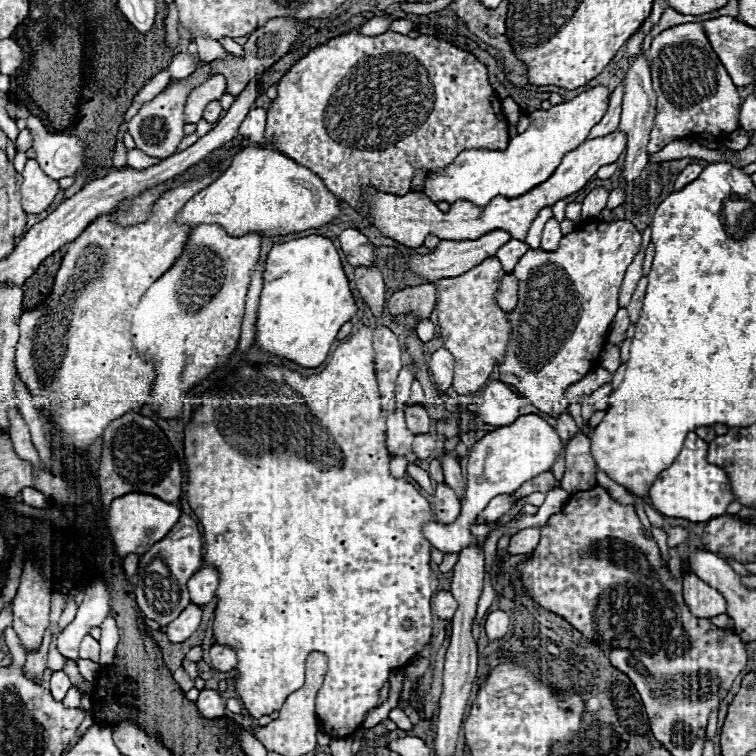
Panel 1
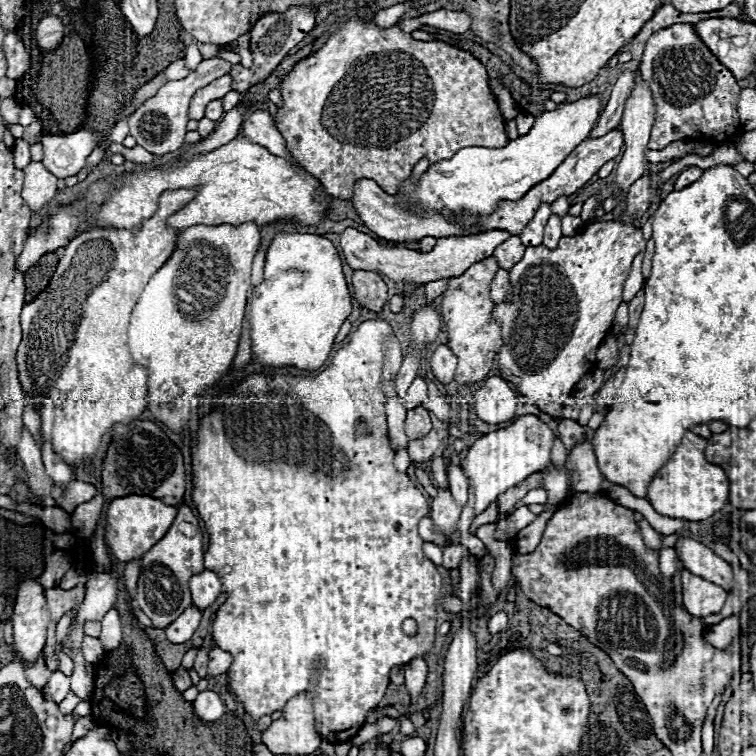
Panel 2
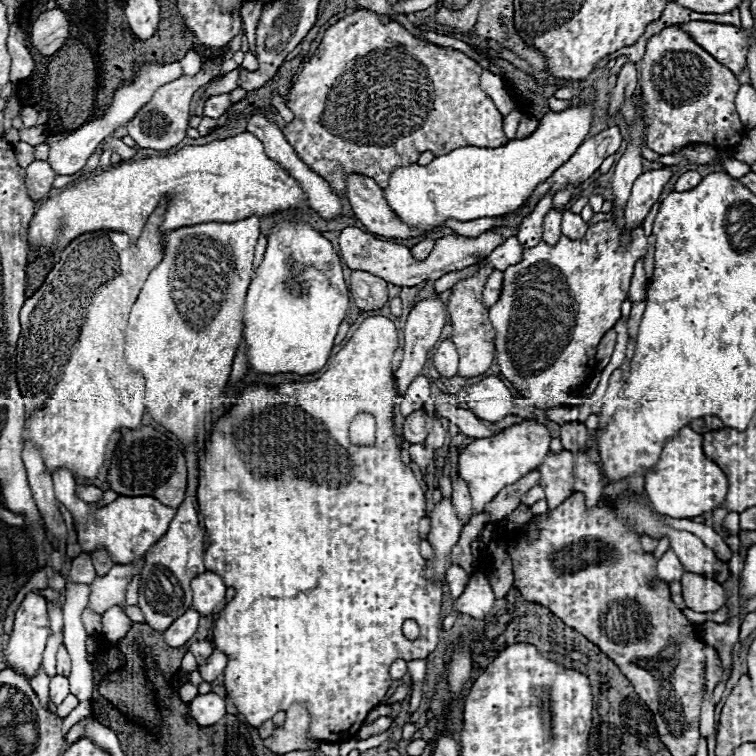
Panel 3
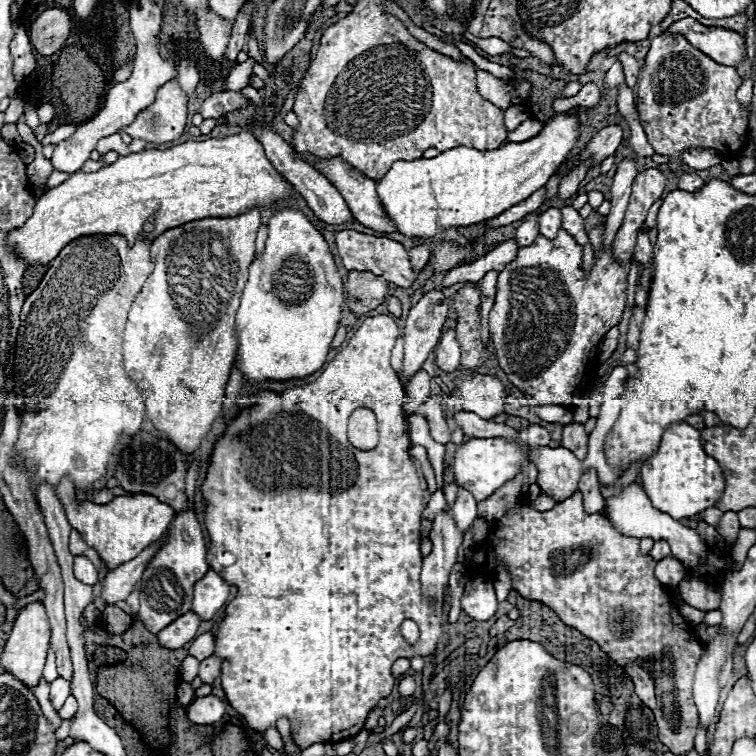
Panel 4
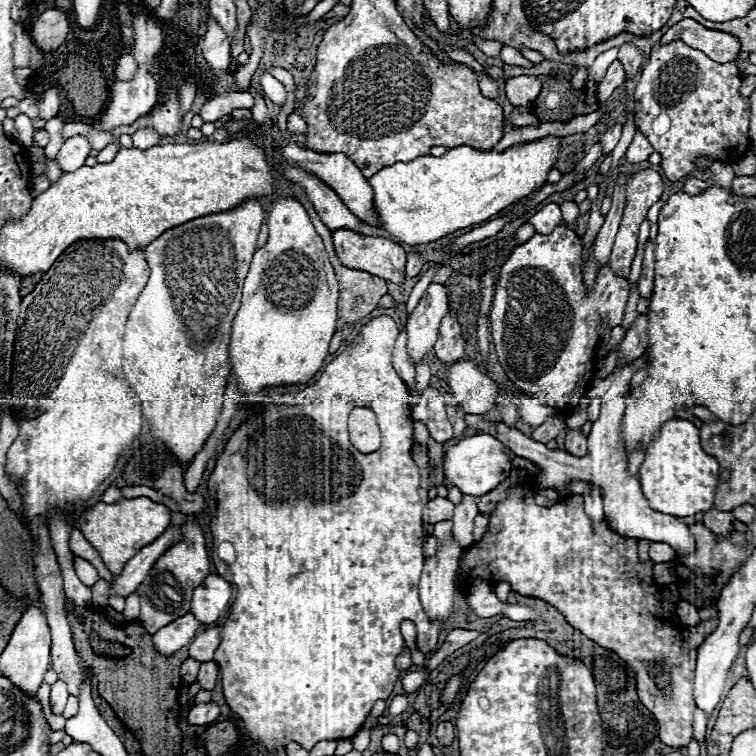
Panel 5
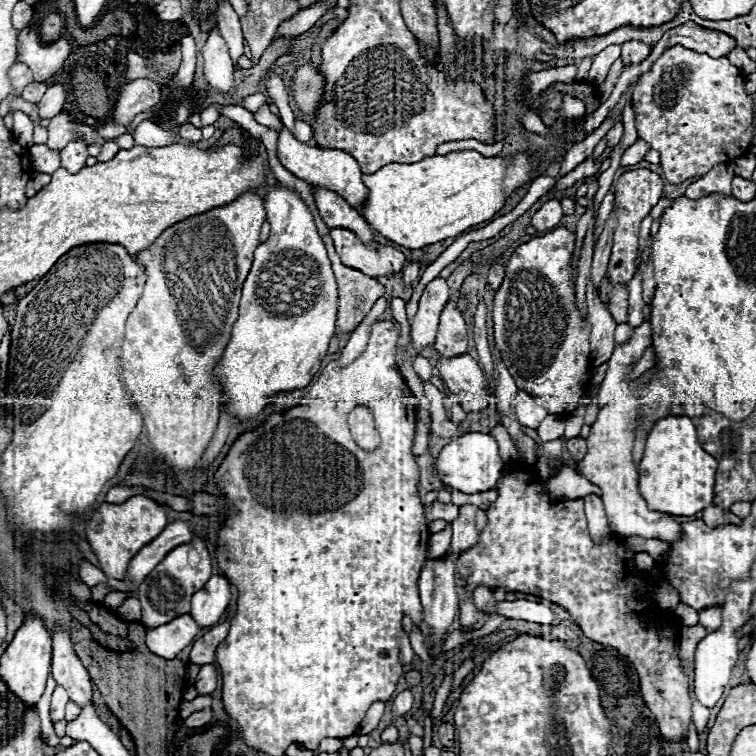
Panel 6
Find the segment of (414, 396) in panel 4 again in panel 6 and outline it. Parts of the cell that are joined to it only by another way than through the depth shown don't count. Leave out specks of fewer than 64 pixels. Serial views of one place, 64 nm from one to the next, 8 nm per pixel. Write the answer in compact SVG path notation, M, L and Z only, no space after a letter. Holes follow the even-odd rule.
M416 356L414 358L414 362L412 362L412 366L414 366L414 370L416 370L416 374L422 378L422 380L428 380L432 374L432 366L430 366L430 362L424 358L424 356Z

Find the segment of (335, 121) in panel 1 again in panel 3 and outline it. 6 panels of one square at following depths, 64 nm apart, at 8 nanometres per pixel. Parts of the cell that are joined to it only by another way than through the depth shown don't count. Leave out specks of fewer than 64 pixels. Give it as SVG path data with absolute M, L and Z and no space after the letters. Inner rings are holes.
M358 8L326 30L318 52L288 90L286 100L294 120L286 124L286 140L338 194L344 194L348 174L370 176L384 188L394 166L414 164L426 150L442 156L460 146L498 148L508 142L502 130L502 114L480 88L482 72L466 54L416 40L396 20L384 20L376 12Z

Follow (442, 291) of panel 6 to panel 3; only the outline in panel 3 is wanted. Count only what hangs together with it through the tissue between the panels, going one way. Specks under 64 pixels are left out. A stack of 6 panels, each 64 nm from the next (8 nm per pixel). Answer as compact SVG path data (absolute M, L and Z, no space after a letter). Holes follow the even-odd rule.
M438 296L420 300L410 310L404 326L404 360L394 374L400 394L404 394L410 382L420 374L428 350L438 344L446 316L446 304Z

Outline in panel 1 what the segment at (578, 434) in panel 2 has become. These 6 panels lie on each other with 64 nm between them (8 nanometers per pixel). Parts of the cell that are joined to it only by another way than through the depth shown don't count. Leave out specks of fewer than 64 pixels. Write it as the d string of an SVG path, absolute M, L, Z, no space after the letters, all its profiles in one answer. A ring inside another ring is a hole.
M566 412L558 418L558 426L556 426L556 430L558 430L558 434L560 434L560 438L562 438L564 444L566 444L572 436L576 436L576 432L580 432L580 428L578 428L576 422L572 420L572 416L566 414Z

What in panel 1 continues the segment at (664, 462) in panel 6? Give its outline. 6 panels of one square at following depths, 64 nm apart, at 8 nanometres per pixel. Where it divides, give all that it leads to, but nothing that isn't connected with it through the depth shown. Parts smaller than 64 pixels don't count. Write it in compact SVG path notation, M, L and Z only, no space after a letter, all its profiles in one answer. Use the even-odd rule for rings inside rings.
M690 432L684 440L684 448L676 456L670 468L662 470L650 488L652 506L670 518L686 518L690 522L704 522L726 514L726 506L734 500L730 492L730 480L726 472L714 464L706 462L708 444Z

